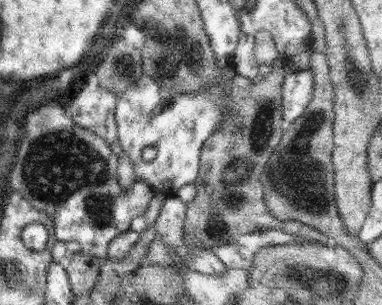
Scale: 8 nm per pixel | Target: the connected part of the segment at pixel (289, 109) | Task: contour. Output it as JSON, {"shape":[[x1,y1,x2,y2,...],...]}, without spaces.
{"shape":[[294,71,286,75,283,82,283,120,294,122,300,118,310,101,314,90,314,75,312,71]]}

